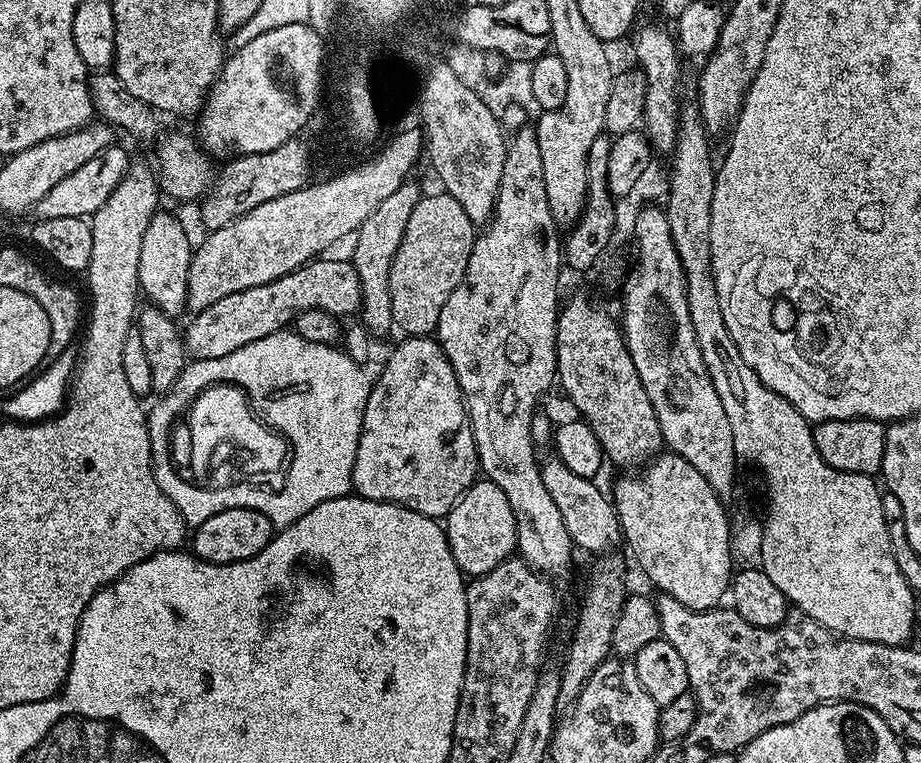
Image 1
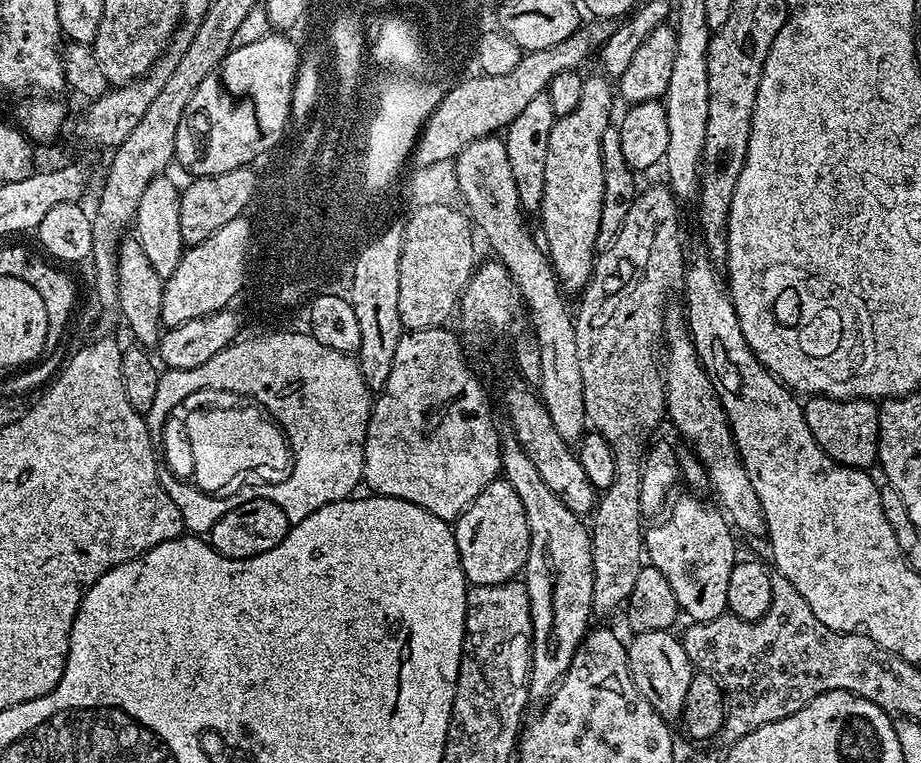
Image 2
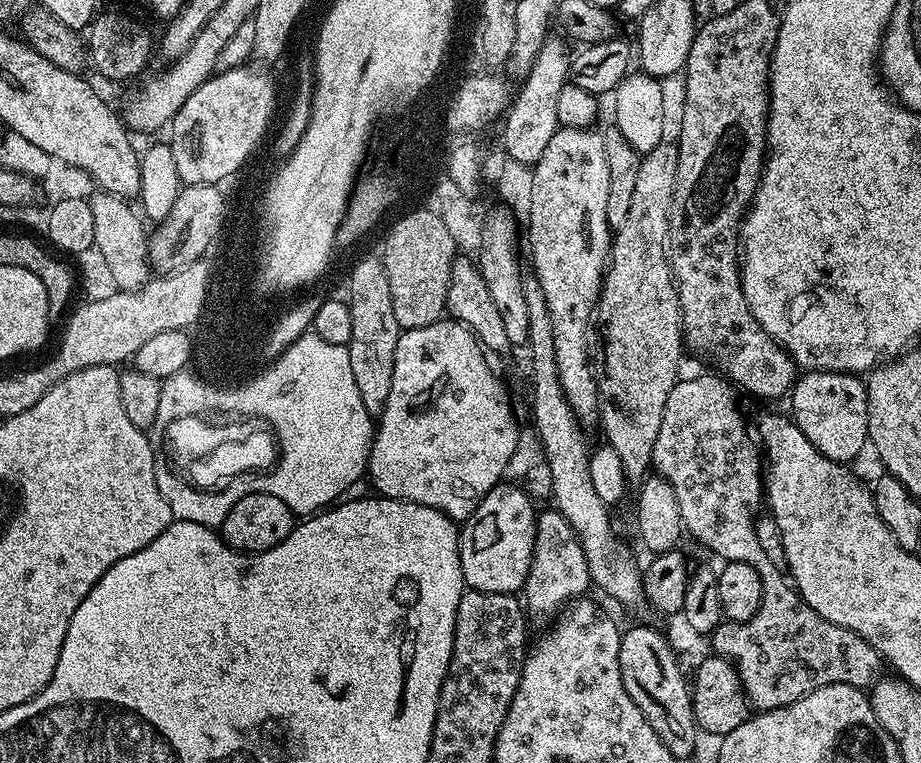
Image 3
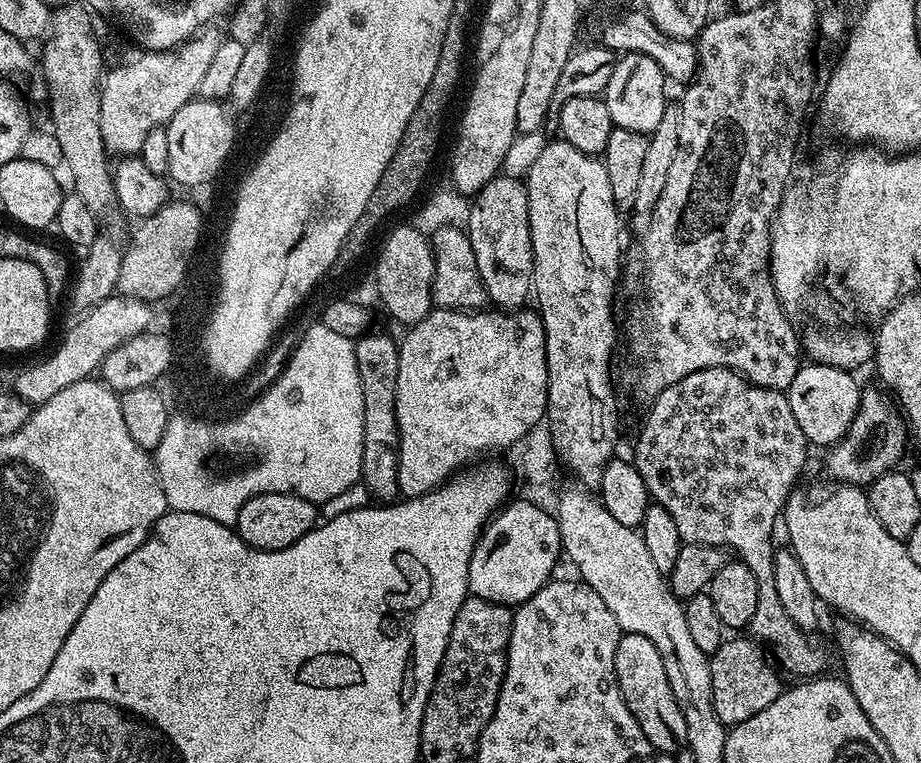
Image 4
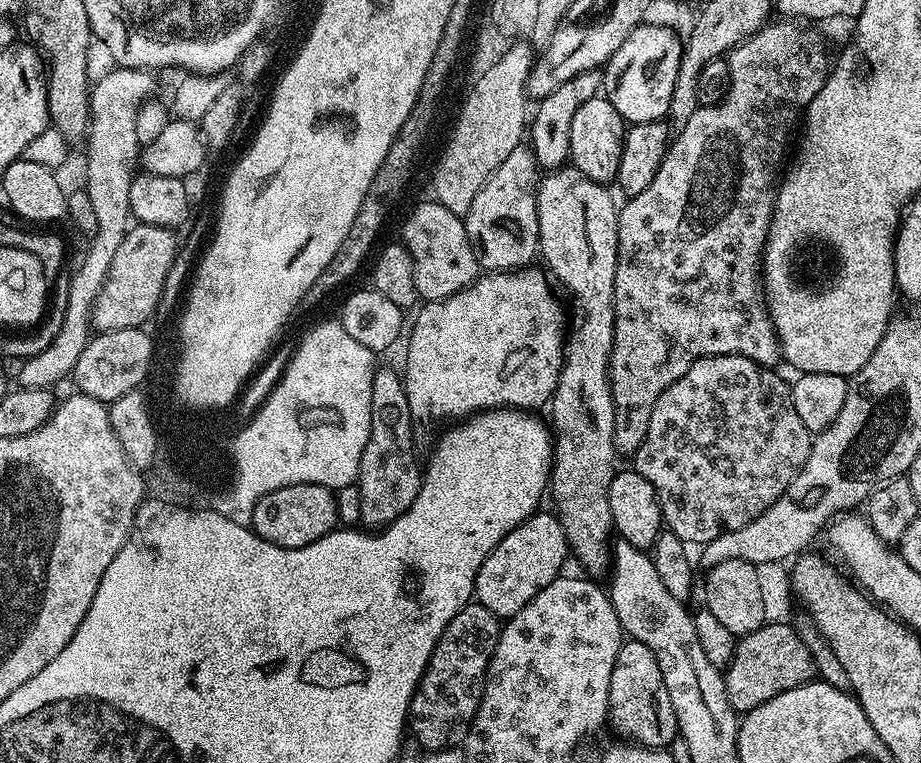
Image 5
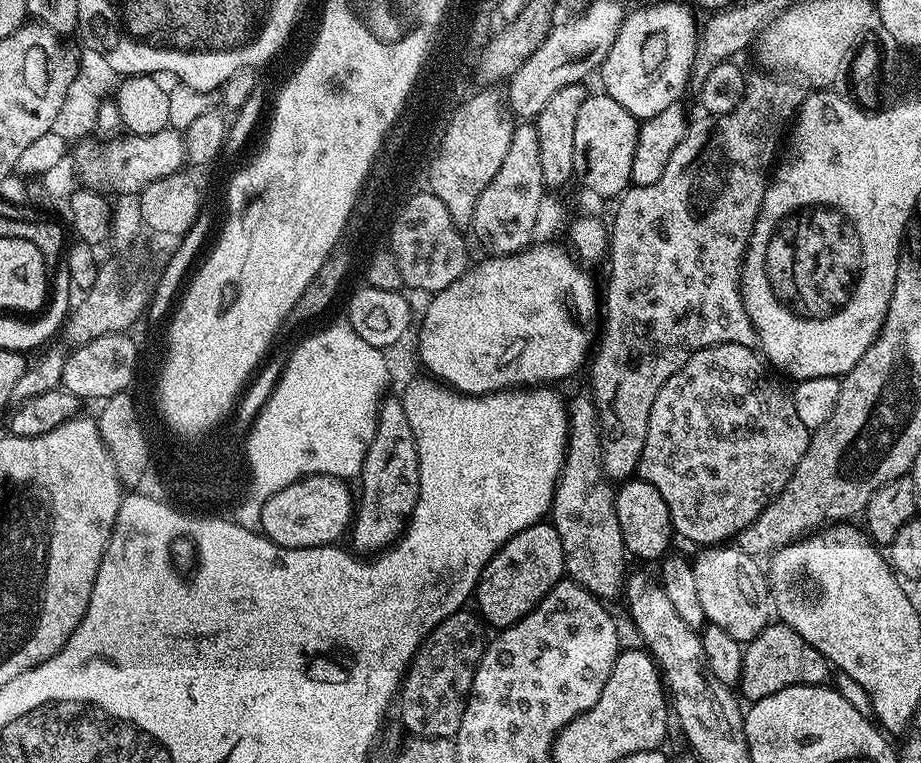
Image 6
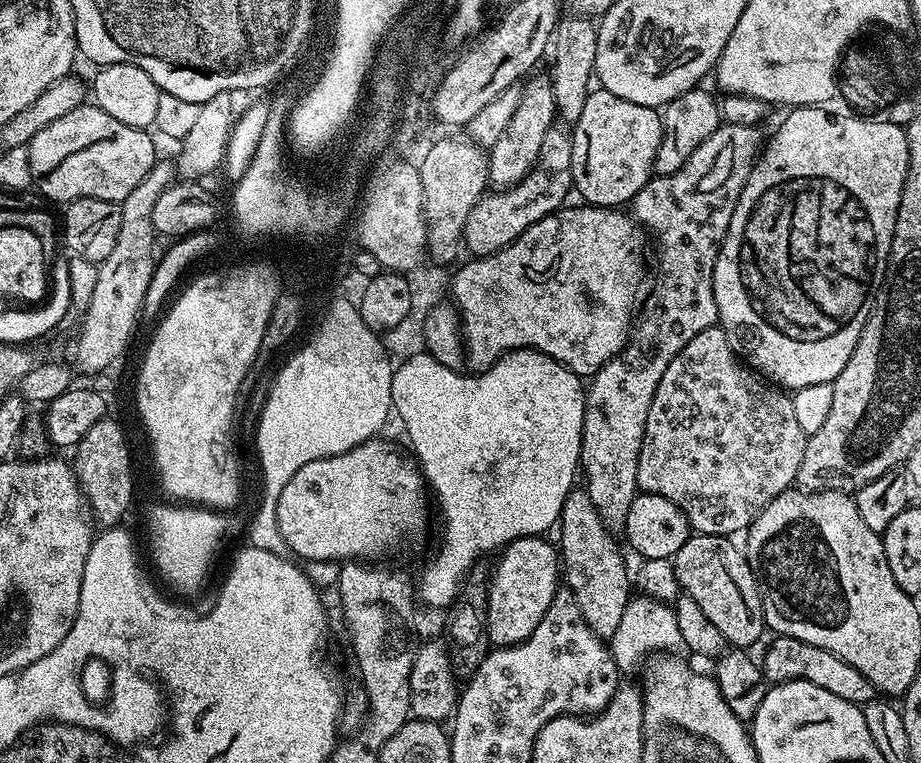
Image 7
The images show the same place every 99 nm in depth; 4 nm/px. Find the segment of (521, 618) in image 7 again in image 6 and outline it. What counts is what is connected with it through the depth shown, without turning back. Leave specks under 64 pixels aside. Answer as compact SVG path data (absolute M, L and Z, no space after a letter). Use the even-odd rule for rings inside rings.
M548 522L535 524L511 536L484 567L480 581L476 583L475 607L479 615L489 625L492 623L496 630L509 628L523 616L533 612L538 602L542 602L544 595L564 575L564 551L562 538L558 538L558 530Z

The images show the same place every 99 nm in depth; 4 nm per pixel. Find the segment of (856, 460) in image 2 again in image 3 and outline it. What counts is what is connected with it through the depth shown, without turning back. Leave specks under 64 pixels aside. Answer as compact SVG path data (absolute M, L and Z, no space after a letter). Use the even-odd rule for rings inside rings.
M805 371L792 385L790 415L798 430L822 455L838 464L848 464L869 443L868 389L859 375L850 372Z

